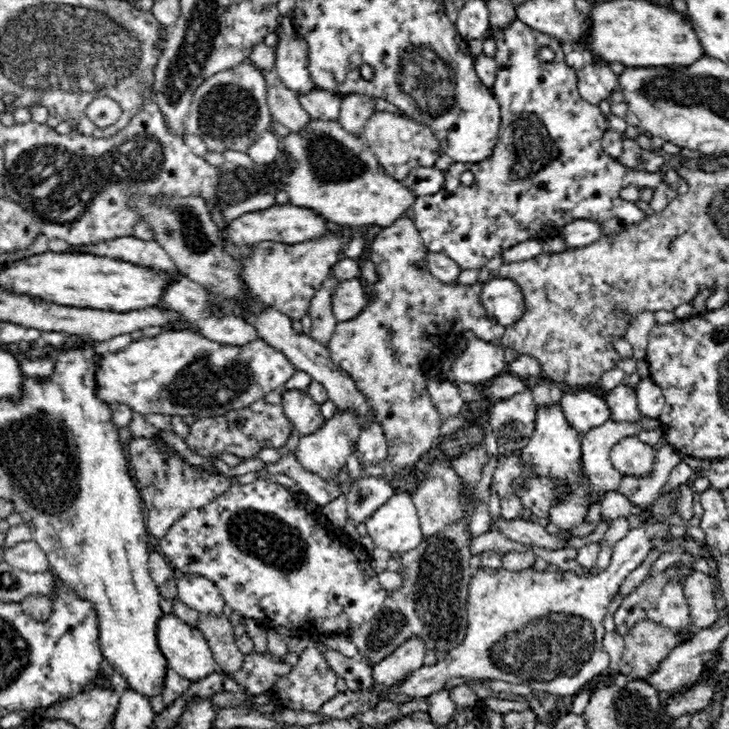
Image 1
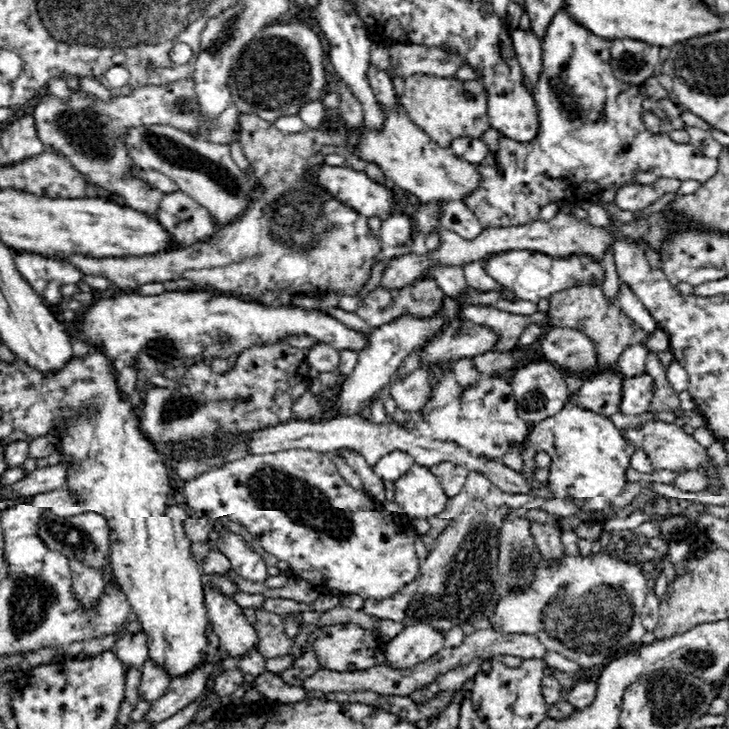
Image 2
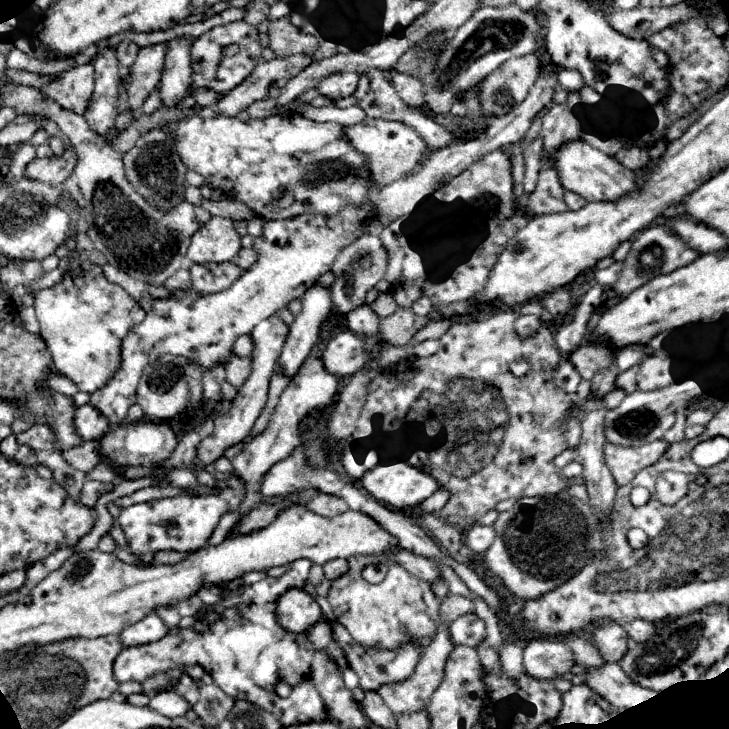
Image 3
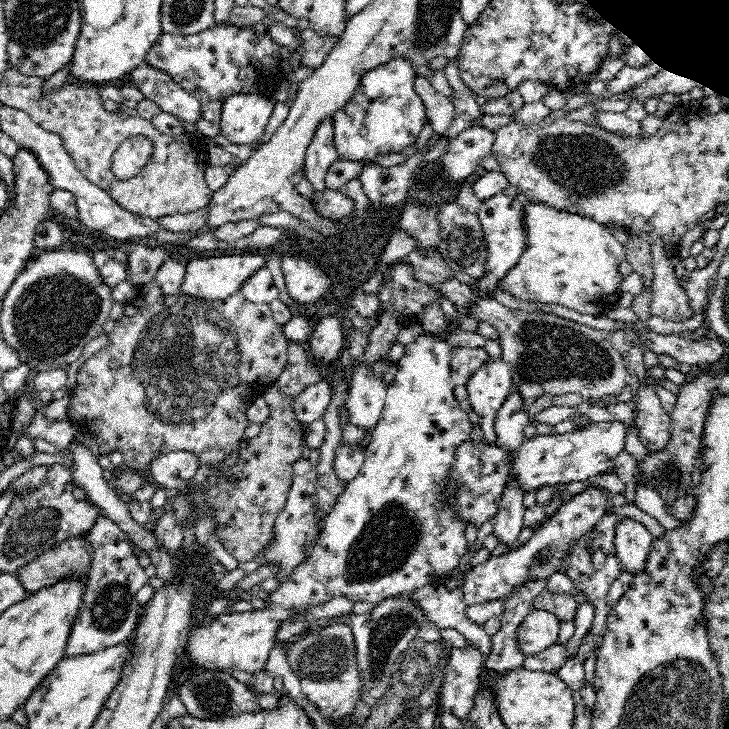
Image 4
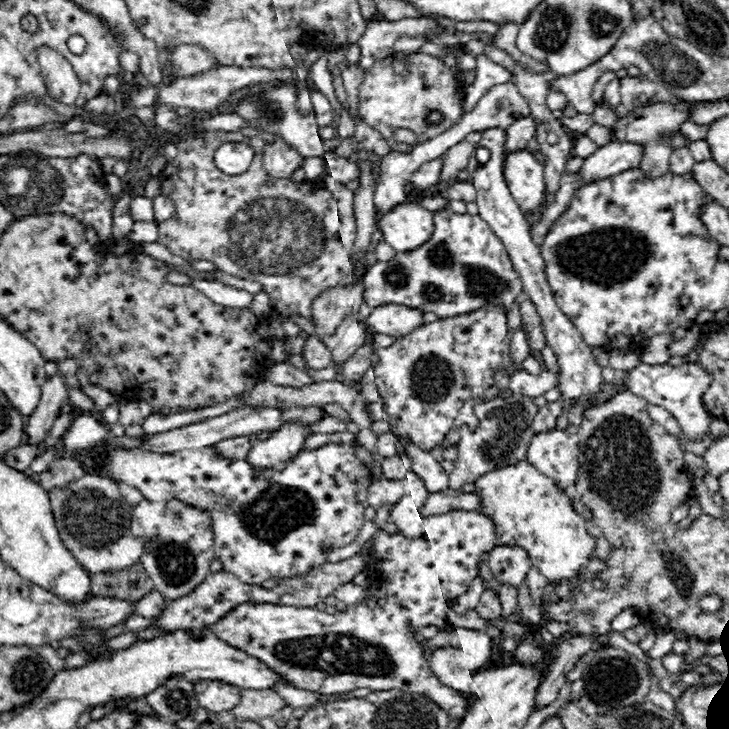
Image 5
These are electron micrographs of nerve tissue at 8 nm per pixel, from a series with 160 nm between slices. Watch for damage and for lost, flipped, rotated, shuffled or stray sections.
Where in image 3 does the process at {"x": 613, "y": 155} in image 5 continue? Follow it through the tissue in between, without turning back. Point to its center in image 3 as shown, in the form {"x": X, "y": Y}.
{"x": 312, "y": 387}

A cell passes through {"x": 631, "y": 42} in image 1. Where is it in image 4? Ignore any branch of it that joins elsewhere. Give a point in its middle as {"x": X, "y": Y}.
{"x": 119, "y": 1}

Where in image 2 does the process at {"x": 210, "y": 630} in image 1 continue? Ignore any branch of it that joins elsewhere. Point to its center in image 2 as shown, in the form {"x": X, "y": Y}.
{"x": 271, "y": 641}

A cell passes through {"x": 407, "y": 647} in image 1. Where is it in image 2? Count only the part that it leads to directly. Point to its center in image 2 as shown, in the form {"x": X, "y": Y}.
{"x": 415, "y": 644}

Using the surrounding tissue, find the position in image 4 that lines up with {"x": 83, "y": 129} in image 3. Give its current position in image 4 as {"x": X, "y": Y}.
{"x": 660, "y": 410}

